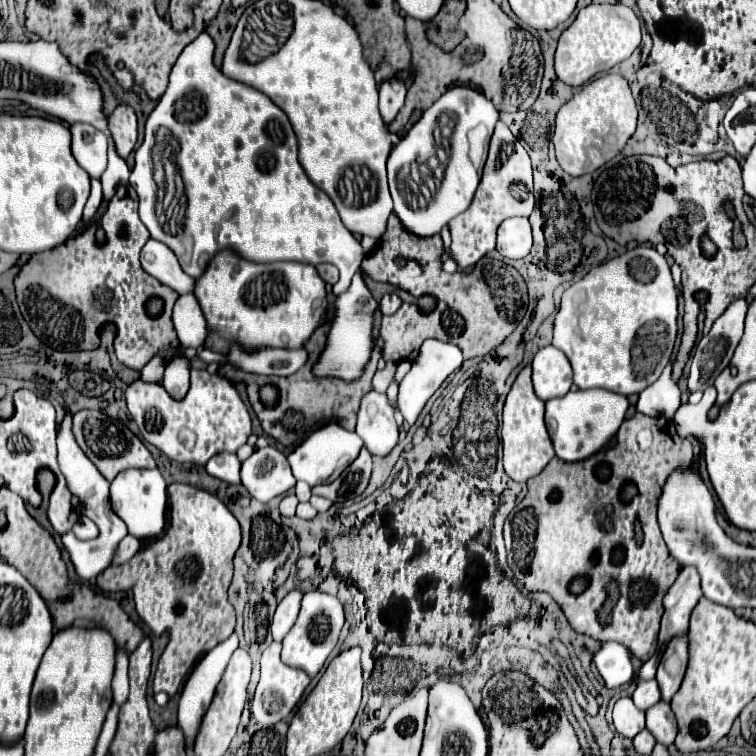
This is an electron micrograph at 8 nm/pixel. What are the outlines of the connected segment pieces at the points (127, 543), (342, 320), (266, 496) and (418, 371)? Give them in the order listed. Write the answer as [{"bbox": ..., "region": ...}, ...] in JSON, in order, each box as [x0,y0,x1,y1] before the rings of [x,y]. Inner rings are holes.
[{"bbox":[113,535,141,565],"region":[[[127,535],[121,543],[119,543],[119,551],[117,551],[117,555],[115,555],[115,559],[113,559],[113,563],[115,565],[121,565],[121,563],[127,563],[137,551],[139,551],[139,547],[141,547],[141,543],[137,541],[137,537],[133,537],[133,535]]]},{"bbox":[313,272,377,381],"region":[[[360,272],[353,276],[349,291],[337,297],[335,309],[337,309],[337,313],[333,317],[333,325],[331,325],[331,331],[329,331],[327,347],[321,353],[317,365],[313,367],[313,373],[317,377],[325,377],[325,375],[333,375],[335,369],[337,369],[337,375],[333,375],[333,377],[349,381],[349,379],[359,377],[363,365],[367,363],[367,361],[361,361],[361,355],[365,355],[367,347],[369,347],[369,357],[371,357],[371,347],[373,347],[371,323],[373,323],[373,313],[377,309],[377,301],[369,293],[369,289],[367,289],[367,285]],[[353,359],[355,359],[355,363],[353,363]]]},{"bbox":[241,449,295,501],"region":[[[255,449],[255,453],[241,465],[241,483],[257,501],[269,501],[277,495],[285,495],[295,487],[295,477],[287,463],[287,457],[273,449]]]},{"bbox":[397,339,463,425],"region":[[[427,339],[427,341],[423,341],[423,345],[421,345],[421,349],[419,349],[419,355],[417,355],[417,359],[411,363],[411,371],[403,377],[403,381],[399,383],[399,393],[397,393],[397,411],[401,411],[401,415],[405,417],[405,421],[409,423],[409,425],[413,425],[415,423],[415,419],[417,419],[417,415],[419,415],[419,411],[423,409],[423,405],[427,403],[427,399],[439,389],[439,385],[455,371],[455,369],[459,369],[461,367],[461,363],[463,363],[463,355],[461,355],[461,351],[459,351],[459,347],[455,347],[455,345],[451,345],[451,343],[443,343],[443,341],[439,341],[439,339]]]}]

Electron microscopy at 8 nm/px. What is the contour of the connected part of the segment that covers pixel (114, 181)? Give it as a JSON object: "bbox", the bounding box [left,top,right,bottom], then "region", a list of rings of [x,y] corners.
{"bbox":[101,141,129,201],"region":[[[109,141],[109,163],[105,173],[101,175],[101,183],[103,183],[103,199],[109,201],[119,185],[127,185],[129,183],[129,167],[125,163],[125,159],[121,155],[117,155],[115,143]]]}

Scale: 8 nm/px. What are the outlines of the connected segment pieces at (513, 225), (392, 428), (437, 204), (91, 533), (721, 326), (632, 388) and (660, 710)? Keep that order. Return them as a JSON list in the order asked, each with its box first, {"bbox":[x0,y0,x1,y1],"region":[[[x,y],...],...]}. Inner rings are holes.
[{"bbox":[497,217,531,259],"region":[[[509,217],[497,229],[497,251],[507,259],[523,259],[531,249],[531,225],[527,217]]]},{"bbox":[357,391,399,455],"region":[[[369,391],[361,399],[357,413],[357,435],[373,455],[387,455],[395,447],[399,439],[395,405],[385,393]]]},{"bbox":[387,87,499,237],"region":[[[451,87],[447,89],[429,109],[423,111],[421,119],[409,129],[409,133],[399,141],[399,145],[391,151],[387,159],[387,175],[389,175],[389,189],[395,203],[395,213],[401,219],[403,227],[419,237],[429,237],[441,233],[441,229],[447,225],[449,219],[463,213],[475,195],[475,189],[479,185],[483,165],[487,159],[487,147],[493,133],[493,127],[499,119],[497,109],[491,101],[487,101],[477,89],[471,87]],[[439,125],[447,125],[451,129],[449,137],[449,163],[445,169],[445,177],[439,187],[435,187],[435,193],[423,203],[423,181],[415,181],[423,177],[421,169],[423,165],[435,155],[437,141],[435,141],[435,129]]]},{"bbox":[72,515,99,540],"region":[[[85,515],[79,517],[77,523],[73,525],[72,531],[80,540],[93,539],[99,533],[97,525],[91,519],[87,519]]]},{"bbox":[689,297,747,391],"region":[[[739,297],[735,299],[733,305],[727,307],[727,311],[713,323],[711,331],[707,335],[701,337],[701,341],[697,343],[695,347],[695,353],[693,353],[693,359],[691,359],[691,373],[689,373],[689,391],[695,391],[695,389],[703,389],[709,387],[715,377],[729,365],[729,359],[743,335],[743,321],[745,321],[745,313],[747,313],[747,299],[745,297]]]},{"bbox":[553,245,677,395],"region":[[[639,245],[633,251],[627,251],[615,259],[609,259],[601,265],[595,265],[583,279],[573,283],[563,291],[561,307],[555,315],[553,327],[553,345],[561,349],[573,367],[573,383],[579,389],[609,389],[623,395],[641,393],[651,385],[667,365],[673,353],[677,337],[677,293],[671,279],[669,265],[655,247]],[[633,269],[649,269],[649,279],[639,281]]]},{"bbox":[647,701,677,745],"region":[[[659,701],[651,709],[647,709],[647,729],[661,745],[671,745],[677,735],[677,721],[669,703]]]}]

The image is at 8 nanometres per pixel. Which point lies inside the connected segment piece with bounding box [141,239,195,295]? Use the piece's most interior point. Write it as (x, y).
(157, 259)

